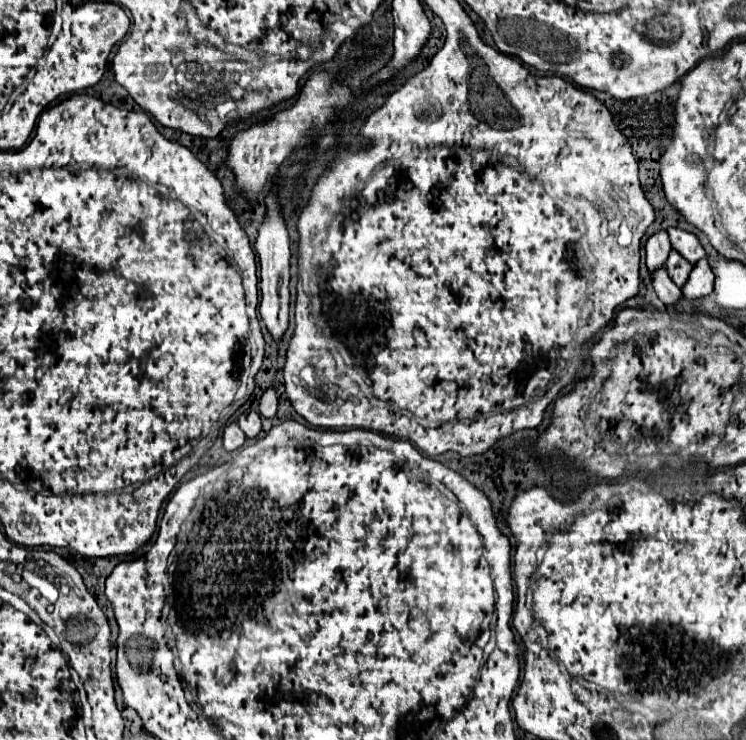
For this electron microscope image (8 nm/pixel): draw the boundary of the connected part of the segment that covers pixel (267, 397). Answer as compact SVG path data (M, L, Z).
M268 389L268 391L262 395L258 409L260 409L260 415L266 417L266 419L272 419L272 417L276 415L276 409L278 409L278 397L276 397L274 389Z

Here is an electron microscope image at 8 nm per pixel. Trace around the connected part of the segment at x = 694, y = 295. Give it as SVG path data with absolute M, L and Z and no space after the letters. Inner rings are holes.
M700 261L700 265L696 265L692 269L688 283L682 287L682 293L688 301L702 299L712 293L712 285L714 285L714 273L706 261Z

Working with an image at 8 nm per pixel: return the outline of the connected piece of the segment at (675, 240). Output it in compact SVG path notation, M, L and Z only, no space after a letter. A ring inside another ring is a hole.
M670 227L668 229L668 235L670 235L670 245L674 251L678 251L690 265L696 265L700 259L706 257L706 251L704 247L700 245L698 237L692 235L692 233L686 233L682 231L680 227Z

